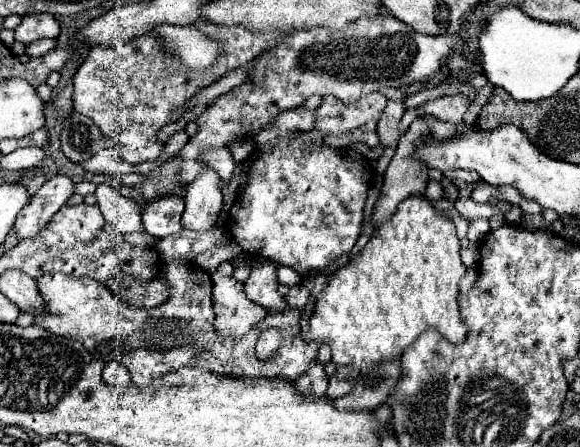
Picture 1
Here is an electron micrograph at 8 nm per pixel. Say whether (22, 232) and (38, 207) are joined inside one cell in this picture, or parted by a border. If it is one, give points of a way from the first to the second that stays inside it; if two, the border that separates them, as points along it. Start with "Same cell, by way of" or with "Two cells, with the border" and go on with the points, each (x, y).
Same cell, by way of (31, 220)

